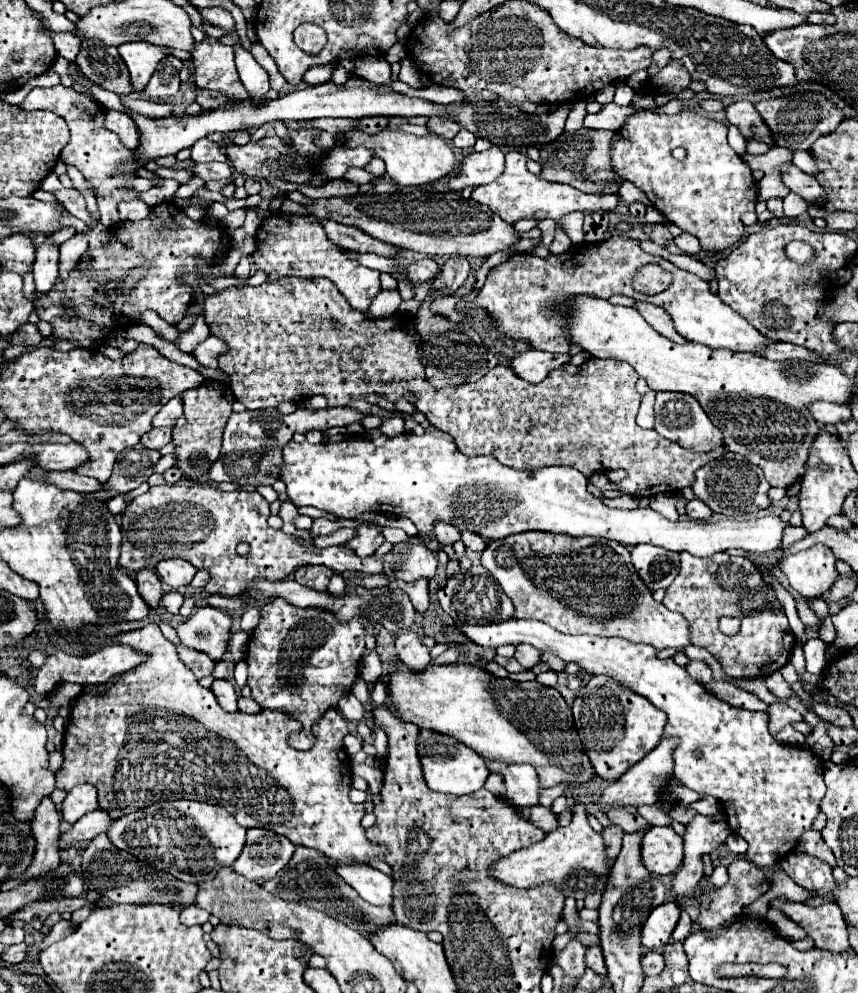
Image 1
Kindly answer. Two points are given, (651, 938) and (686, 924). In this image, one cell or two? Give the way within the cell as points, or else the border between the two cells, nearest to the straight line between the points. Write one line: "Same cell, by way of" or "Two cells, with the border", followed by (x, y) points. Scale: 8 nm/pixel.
Two cells, with the border (671, 940), (673, 930), (677, 927), (677, 924), (680, 920), (680, 915), (682, 913)

